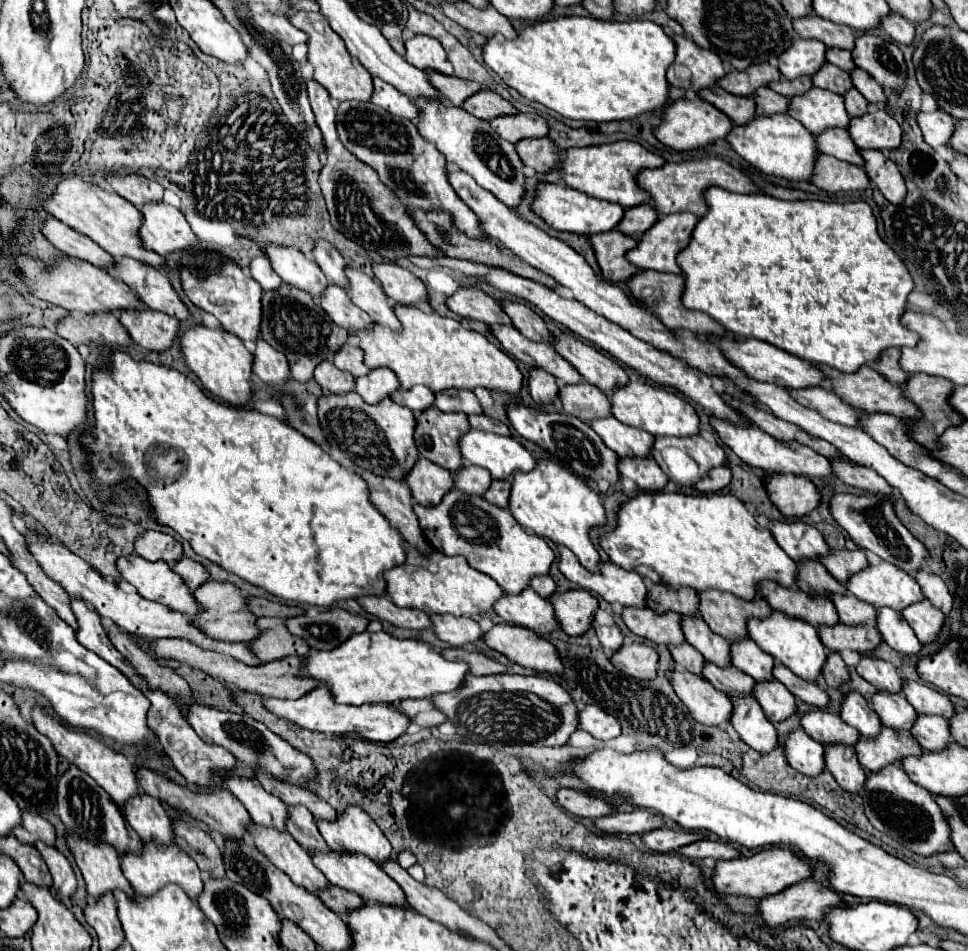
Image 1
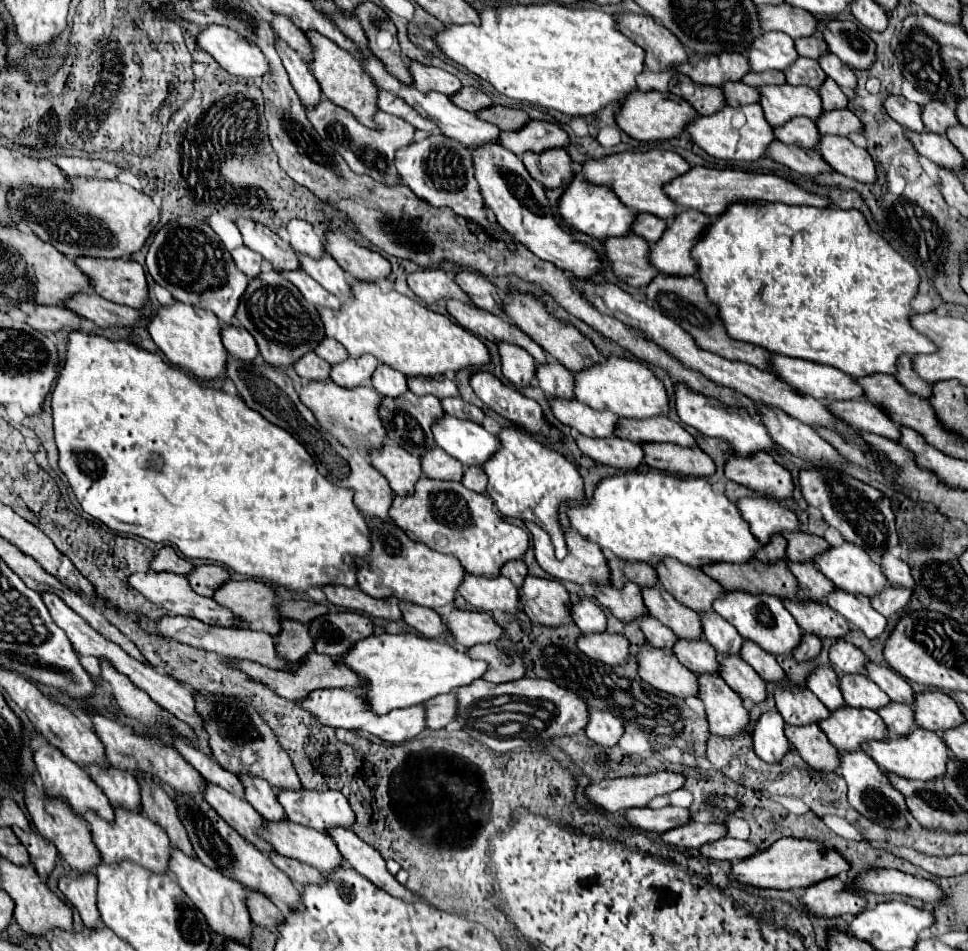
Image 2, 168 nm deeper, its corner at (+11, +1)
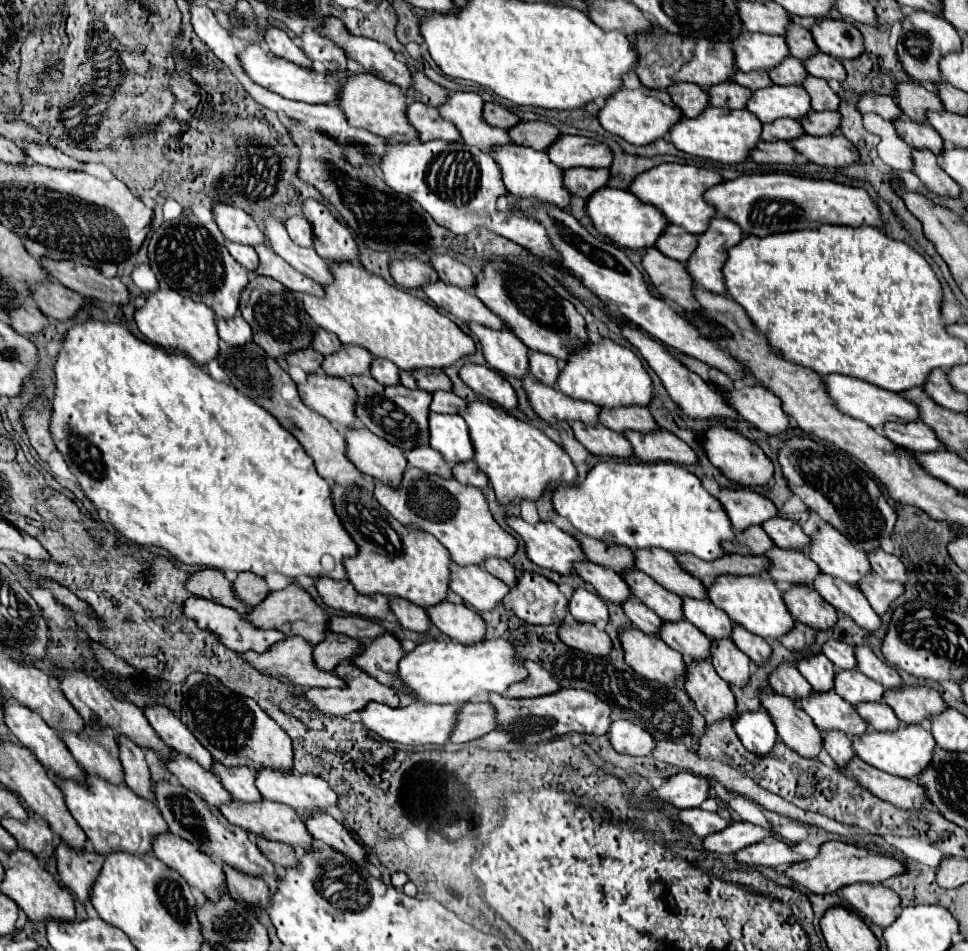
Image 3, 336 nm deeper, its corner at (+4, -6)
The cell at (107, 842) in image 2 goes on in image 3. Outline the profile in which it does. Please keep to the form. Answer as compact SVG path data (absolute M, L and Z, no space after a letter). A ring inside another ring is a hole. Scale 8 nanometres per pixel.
M88 776L88 788L68 780L56 780L56 784L66 796L68 810L86 832L90 846L94 846L94 850L102 856L108 856L112 852L146 856L152 852L154 838L168 832L168 824L164 824L158 808L148 800L136 796L128 786L114 786L96 776Z

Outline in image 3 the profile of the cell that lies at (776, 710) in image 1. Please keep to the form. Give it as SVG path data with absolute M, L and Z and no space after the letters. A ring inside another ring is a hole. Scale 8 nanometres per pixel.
M728 640L712 642L712 666L718 676L728 682L732 688L742 688L750 680L750 658Z

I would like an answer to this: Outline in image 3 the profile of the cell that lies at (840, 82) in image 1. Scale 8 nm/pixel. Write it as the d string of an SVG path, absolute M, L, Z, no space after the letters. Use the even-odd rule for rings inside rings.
M788 56L788 58L784 60L784 64L772 68L768 74L770 74L770 78L772 78L774 84L782 84L782 86L794 84L794 86L800 86L802 80L806 80L808 70L804 68L804 62Z

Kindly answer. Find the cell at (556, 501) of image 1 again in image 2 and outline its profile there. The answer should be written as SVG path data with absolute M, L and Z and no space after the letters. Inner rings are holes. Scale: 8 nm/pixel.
M503 427L497 435L501 447L481 465L487 475L487 495L505 517L535 521L551 535L557 559L567 555L561 527L557 523L557 509L567 501L583 501L583 479L577 467L559 451L541 445L533 435L519 427Z

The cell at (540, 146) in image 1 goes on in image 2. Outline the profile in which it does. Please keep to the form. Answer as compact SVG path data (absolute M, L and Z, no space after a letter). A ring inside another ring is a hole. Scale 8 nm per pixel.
M553 149L547 153L525 153L523 165L533 179L547 187L561 187L575 177L571 157L565 149Z

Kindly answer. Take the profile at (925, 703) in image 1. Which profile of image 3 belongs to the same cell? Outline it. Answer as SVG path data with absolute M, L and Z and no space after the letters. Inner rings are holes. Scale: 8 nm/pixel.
M868 646L856 648L856 660L858 660L858 670L862 674L866 674L868 678L876 680L878 684L882 684L886 690L900 688L904 684L900 674L892 666L888 666L880 658L876 658L876 654Z

